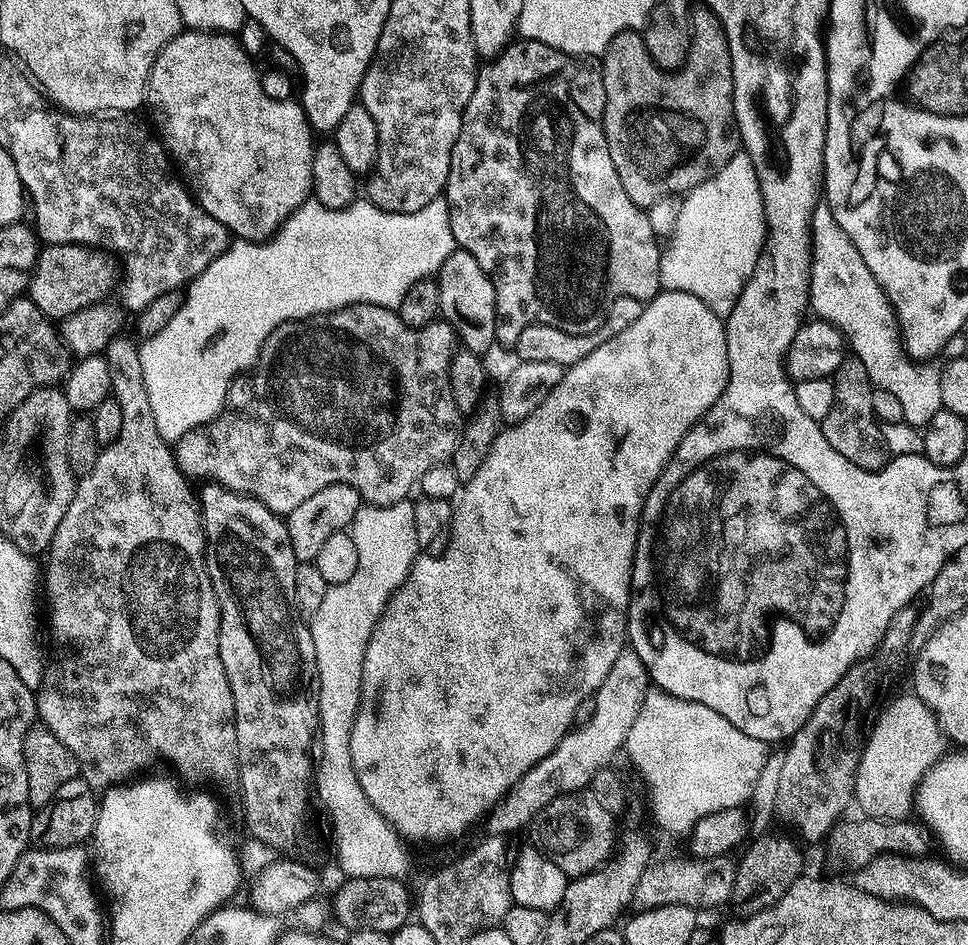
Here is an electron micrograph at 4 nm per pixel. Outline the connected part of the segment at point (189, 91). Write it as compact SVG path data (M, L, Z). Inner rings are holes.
M181 31L180 35L175 36L156 56L154 66L148 75L146 109L148 108L149 114L152 115L153 125L151 124L151 127L155 135L162 138L164 151L168 153L171 163L178 169L183 183L192 193L192 199L200 205L202 210L206 210L206 214L210 214L210 218L222 222L222 226L226 226L233 237L263 242L275 235L284 224L284 220L290 218L290 214L294 214L294 210L298 210L298 206L302 206L304 201L309 199L312 191L312 154L314 151L312 139L314 136L309 129L303 104L295 99L292 99L293 101L279 100L276 96L268 96L267 90L260 85L260 76L252 64L255 63L241 50L239 39L231 35Z

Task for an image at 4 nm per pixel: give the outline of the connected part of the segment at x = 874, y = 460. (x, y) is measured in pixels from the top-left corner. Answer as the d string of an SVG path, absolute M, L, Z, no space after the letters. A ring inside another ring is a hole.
M846 358L837 369L832 385L834 406L830 406L830 414L819 421L822 434L826 434L826 442L830 442L846 462L854 462L854 466L862 470L878 471L888 463L890 451L884 441L885 429L874 414L874 406L870 406L873 384L868 380L865 366L857 358Z

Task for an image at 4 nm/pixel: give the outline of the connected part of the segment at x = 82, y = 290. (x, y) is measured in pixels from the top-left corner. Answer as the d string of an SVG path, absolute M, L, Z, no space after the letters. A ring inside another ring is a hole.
M50 244L39 249L32 268L26 296L38 306L43 316L53 322L64 320L91 304L99 304L112 288L112 264L109 257L83 244Z

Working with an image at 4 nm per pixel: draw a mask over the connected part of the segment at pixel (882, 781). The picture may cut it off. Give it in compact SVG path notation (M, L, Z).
M915 694L900 696L881 716L872 734L863 741L860 761L856 767L856 786L854 789L855 807L860 807L865 817L874 820L907 820L913 815L918 800L918 789L925 777L945 755L946 737L936 716Z

